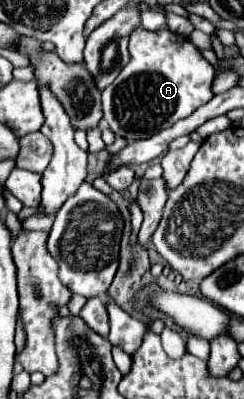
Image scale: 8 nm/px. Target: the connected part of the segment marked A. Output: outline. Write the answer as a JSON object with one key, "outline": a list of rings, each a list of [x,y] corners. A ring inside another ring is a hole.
{"outline":[[[138,27],[130,35],[130,61],[128,61],[128,65],[124,65],[124,69],[114,79],[114,83],[108,85],[102,93],[104,121],[108,123],[108,127],[114,135],[126,137],[128,141],[150,137],[156,131],[162,131],[164,127],[172,127],[172,123],[184,119],[184,115],[190,115],[192,111],[196,111],[196,107],[208,103],[208,99],[212,99],[212,93],[210,93],[212,79],[214,79],[212,65],[200,55],[198,47],[188,37],[176,35],[168,29],[150,33],[142,27]]]}

